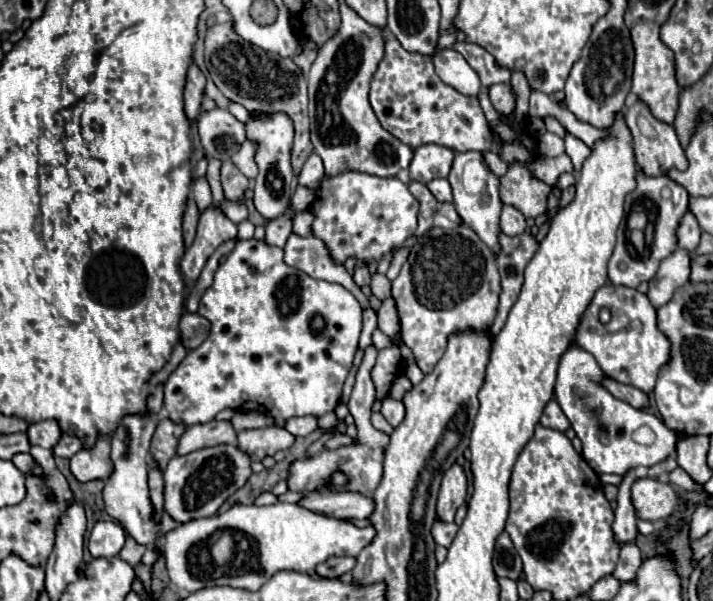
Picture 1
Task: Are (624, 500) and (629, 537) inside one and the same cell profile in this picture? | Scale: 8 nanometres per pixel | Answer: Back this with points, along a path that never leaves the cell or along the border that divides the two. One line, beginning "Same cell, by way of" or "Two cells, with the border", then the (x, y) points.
Same cell, by way of (622, 534)

